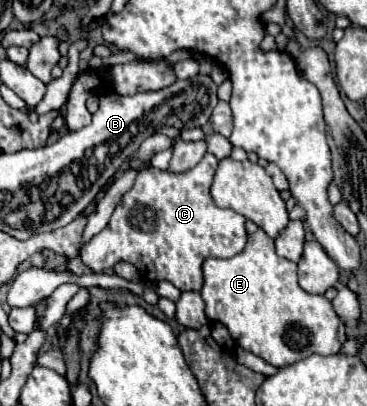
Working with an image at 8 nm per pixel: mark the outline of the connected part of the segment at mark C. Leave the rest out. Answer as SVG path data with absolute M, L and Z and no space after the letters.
M207 153L201 163L185 173L155 167L141 169L133 189L123 195L107 227L81 247L83 263L95 273L101 273L119 261L129 261L145 281L165 279L181 291L199 291L205 259L233 257L247 245L245 217L233 209L217 207L211 197L217 165L219 159Z

